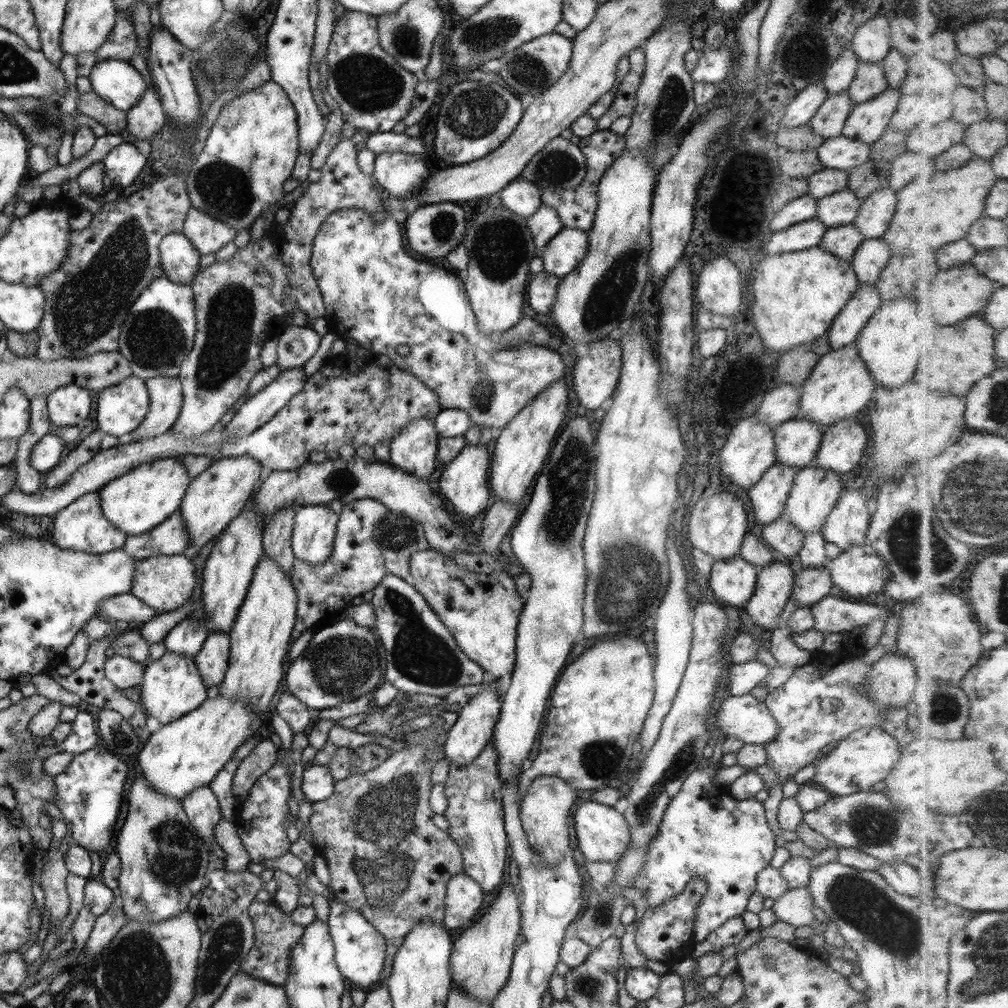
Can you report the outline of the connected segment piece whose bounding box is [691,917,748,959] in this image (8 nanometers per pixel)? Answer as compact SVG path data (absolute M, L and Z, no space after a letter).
M731 918L711 932L701 943L695 943L691 958L698 959L699 956L707 955L711 951L717 953L727 946L738 944L747 934L742 919Z

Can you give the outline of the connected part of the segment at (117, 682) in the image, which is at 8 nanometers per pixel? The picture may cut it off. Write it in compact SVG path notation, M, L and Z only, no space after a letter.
M113 655L105 659L104 676L118 689L141 684L146 665L123 656Z

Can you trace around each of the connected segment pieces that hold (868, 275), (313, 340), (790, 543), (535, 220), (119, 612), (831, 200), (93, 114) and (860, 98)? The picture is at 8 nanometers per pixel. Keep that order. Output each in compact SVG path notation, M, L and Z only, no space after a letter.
M881 239L863 240L855 249L851 259L851 270L857 276L858 284L874 285L881 270L890 258L887 244Z
M311 326L301 327L299 339L294 339L289 342L288 349L293 358L291 358L289 354L285 354L281 360L277 358L275 365L277 365L281 371L290 368L303 367L305 361L313 356L315 350L317 350L319 340L321 340L321 337L313 331Z
M783 516L765 525L761 530L762 544L783 558L795 556L803 545L804 535Z
M543 203L527 217L526 225L531 233L531 241L535 245L535 256L541 256L541 251L547 247L547 241L551 240L562 227L557 213Z
M130 592L117 594L117 596L107 596L105 600L99 600L99 608L96 612L103 613L113 620L134 622L137 626L156 615L153 607L143 604Z
M845 188L816 200L814 218L819 220L826 229L843 226L851 223L855 218L860 203L861 200L851 190Z
M93 91L85 92L77 96L76 112L81 112L95 122L99 122L108 134L125 134L126 118L123 111L113 108Z
M858 62L855 76L845 94L851 100L852 106L855 106L855 104L861 104L865 100L875 99L875 96L887 88L885 72L883 72L881 63Z

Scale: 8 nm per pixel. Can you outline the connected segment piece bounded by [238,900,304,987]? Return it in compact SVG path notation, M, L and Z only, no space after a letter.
M271 901L250 902L248 907L249 919L254 929L252 948L239 962L239 971L255 977L261 981L267 981L271 985L285 984L285 978L289 974L290 953L295 944L300 941L304 928L293 923L290 914L283 913Z

